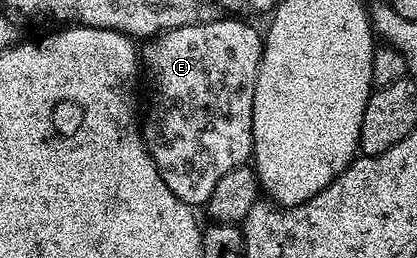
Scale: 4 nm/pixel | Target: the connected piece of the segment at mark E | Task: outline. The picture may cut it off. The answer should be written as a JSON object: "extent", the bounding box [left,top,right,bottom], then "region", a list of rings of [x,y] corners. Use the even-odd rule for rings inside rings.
{"extent":[139,17,262,207],"region":[[[224,17],[221,21],[200,21],[189,25],[183,25],[177,29],[168,29],[164,33],[156,34],[154,39],[143,42],[139,50],[140,60],[146,70],[146,81],[148,77],[148,114],[142,117],[142,132],[144,134],[144,145],[148,153],[154,159],[162,179],[166,179],[166,187],[178,195],[188,205],[193,207],[207,206],[210,199],[210,191],[214,191],[214,183],[222,179],[230,171],[247,166],[252,156],[252,120],[254,119],[254,87],[260,70],[260,54],[262,52],[262,33],[254,26],[247,25],[244,21],[235,21],[232,17]]]}

